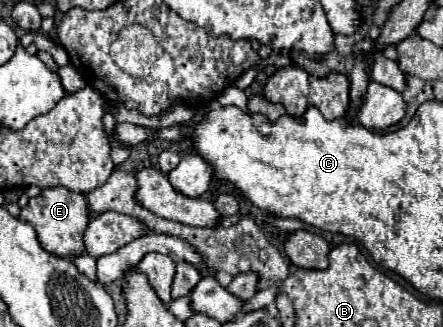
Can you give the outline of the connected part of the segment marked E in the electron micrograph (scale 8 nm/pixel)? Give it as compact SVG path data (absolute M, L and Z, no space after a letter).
M62 186L46 188L46 190L42 190L40 196L30 198L28 206L22 208L20 220L30 222L36 228L36 234L38 234L42 248L50 254L56 254L62 258L76 258L86 252L82 236L84 236L84 230L90 222L90 208L88 208L88 200L84 194L72 192Z

